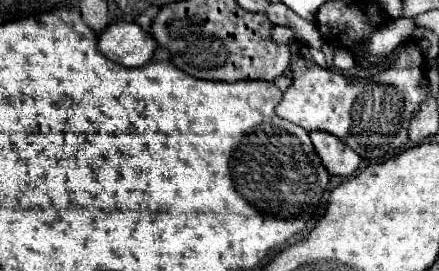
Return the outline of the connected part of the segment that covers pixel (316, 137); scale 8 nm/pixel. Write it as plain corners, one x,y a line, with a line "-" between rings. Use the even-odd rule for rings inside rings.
310,132
310,138
318,156
322,158
322,164
328,168
328,172
332,172
332,176
356,174
362,158
352,148
342,144
342,140
328,132

